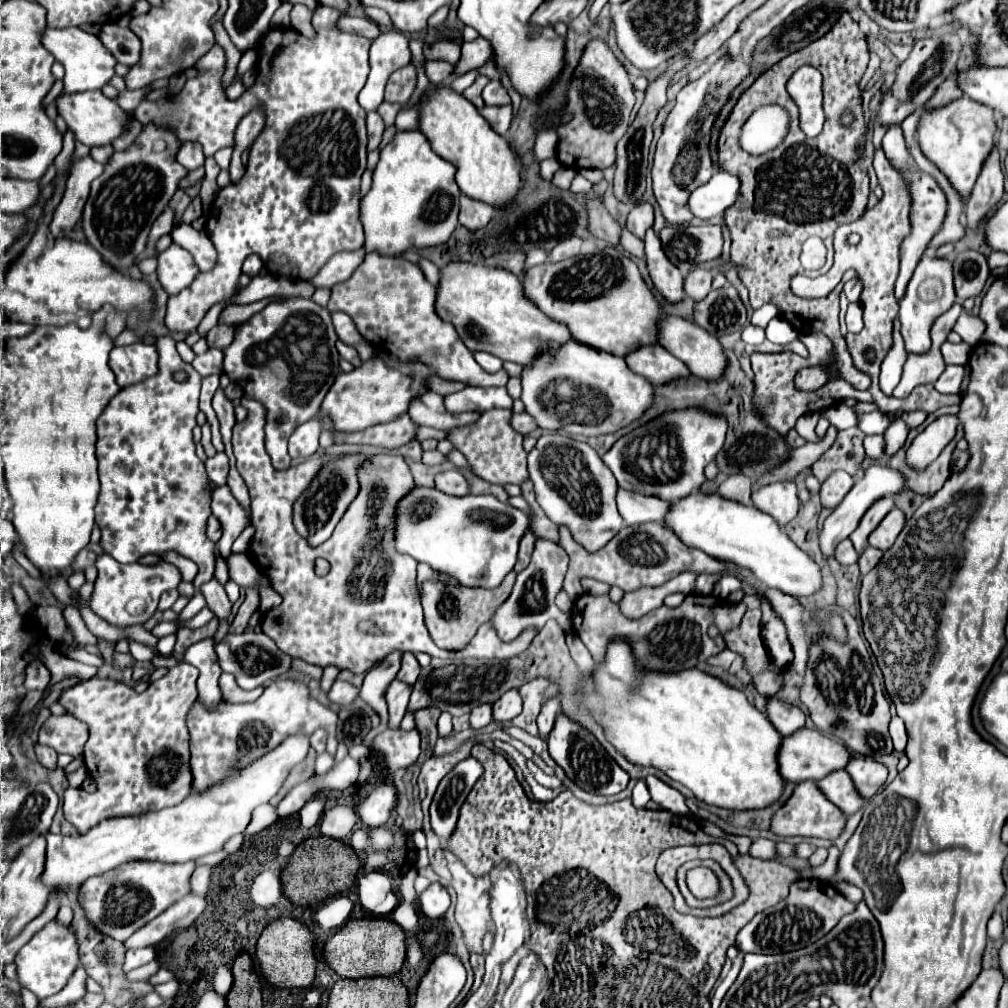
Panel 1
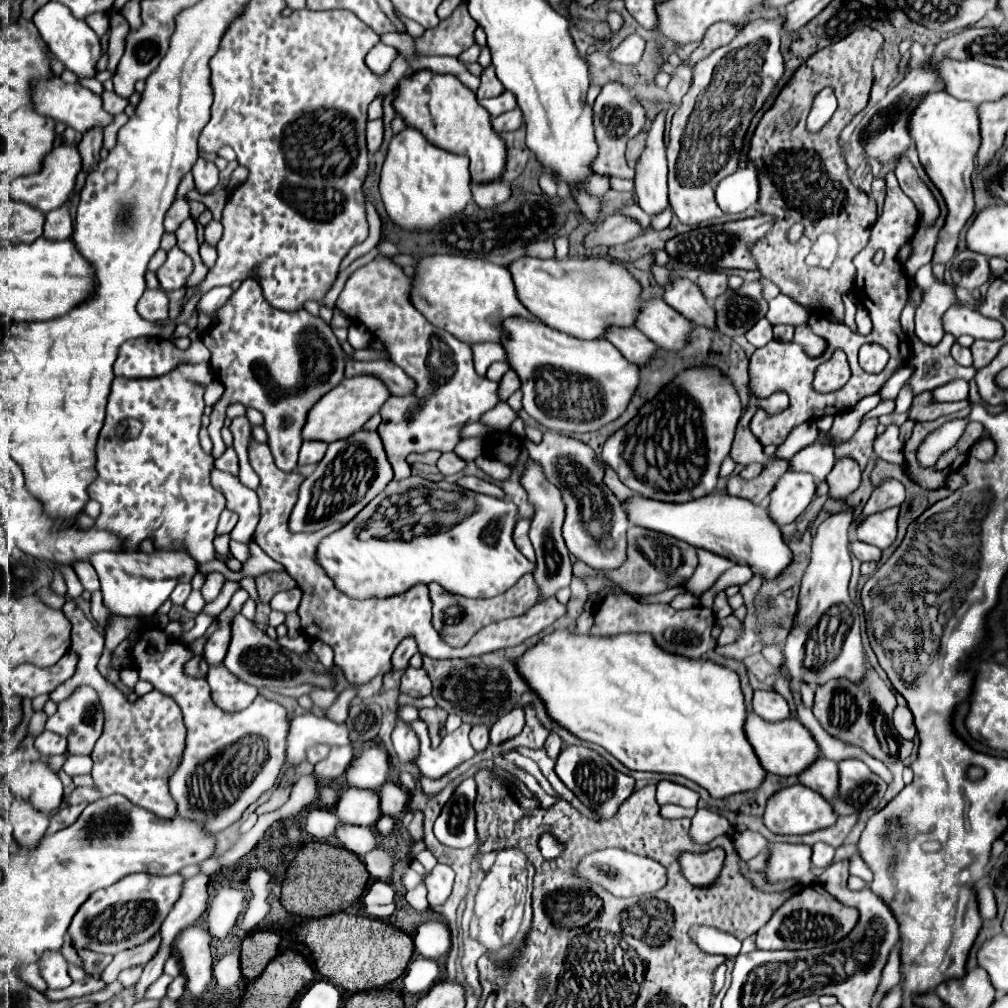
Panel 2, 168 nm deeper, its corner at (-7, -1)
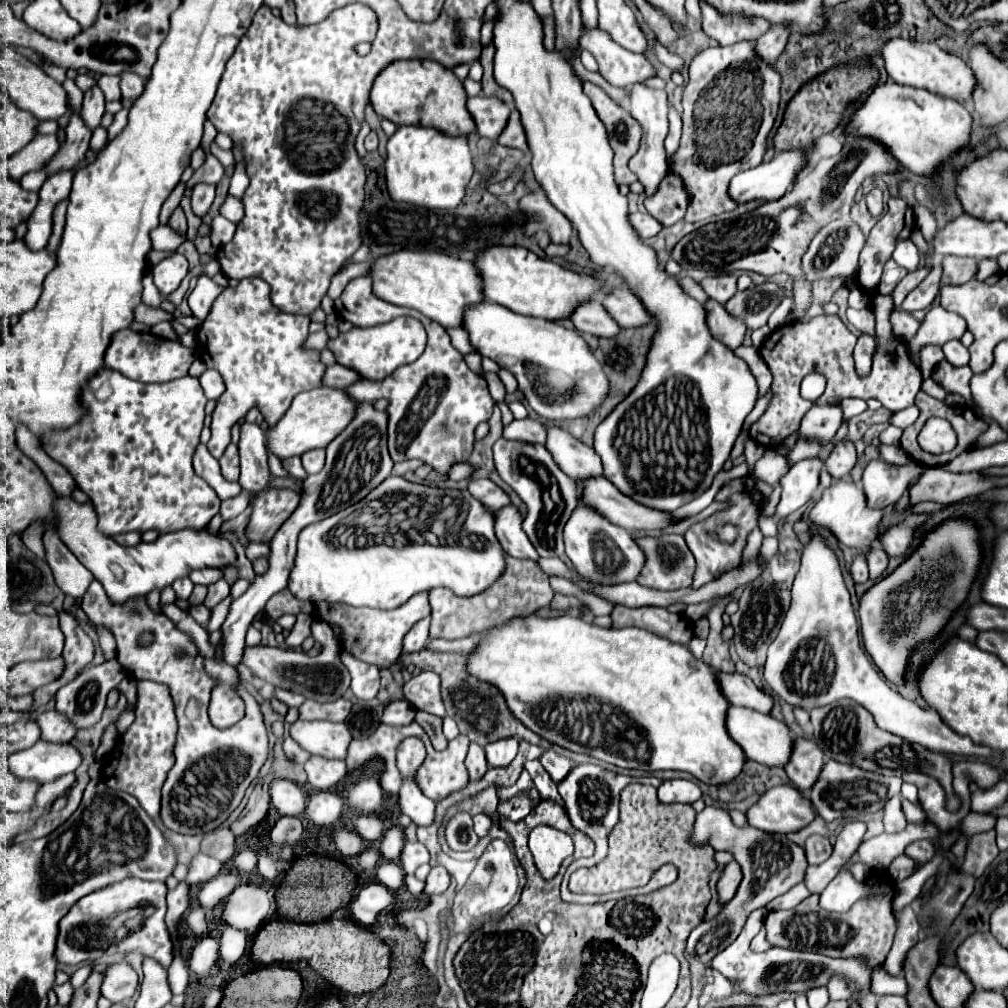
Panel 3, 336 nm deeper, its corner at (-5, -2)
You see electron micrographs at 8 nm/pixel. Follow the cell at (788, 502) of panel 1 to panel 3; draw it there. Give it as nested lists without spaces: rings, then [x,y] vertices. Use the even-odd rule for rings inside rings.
[[[820,456],[804,458],[796,462],[780,480],[782,484],[782,498],[776,508],[776,518],[784,518],[798,508],[802,508],[818,488],[818,474],[824,462]]]

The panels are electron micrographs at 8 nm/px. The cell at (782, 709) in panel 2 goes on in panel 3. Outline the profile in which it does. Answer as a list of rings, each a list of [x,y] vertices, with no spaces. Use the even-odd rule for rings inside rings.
[[[716,672],[718,684],[722,688],[722,696],[732,706],[742,706],[742,708],[754,708],[762,714],[768,714],[772,708],[772,698],[766,696],[762,690],[754,686],[754,682],[744,676],[744,674],[726,674],[726,672]]]

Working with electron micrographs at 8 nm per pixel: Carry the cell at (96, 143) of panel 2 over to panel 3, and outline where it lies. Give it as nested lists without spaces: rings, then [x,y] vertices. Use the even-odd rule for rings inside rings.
[[[98,84],[84,92],[84,104],[82,104],[82,112],[80,114],[82,114],[84,122],[90,128],[96,128],[100,124],[100,118],[104,114],[104,104],[106,104],[106,100],[104,100],[104,94],[98,88]]]

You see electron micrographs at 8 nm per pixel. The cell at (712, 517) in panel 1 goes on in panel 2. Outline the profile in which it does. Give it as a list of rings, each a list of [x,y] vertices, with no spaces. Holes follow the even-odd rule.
[[[726,491],[692,499],[692,503],[664,503],[646,497],[628,501],[630,523],[672,535],[692,547],[704,547],[716,555],[724,555],[738,565],[748,565],[754,575],[776,579],[788,563],[792,563],[792,549],[784,543],[780,525],[768,515],[766,505],[754,505],[748,499],[732,497]]]

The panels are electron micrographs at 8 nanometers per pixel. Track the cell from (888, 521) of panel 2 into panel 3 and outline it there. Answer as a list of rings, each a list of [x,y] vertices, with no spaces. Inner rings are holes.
[[[832,480],[832,484],[822,492],[820,500],[812,506],[808,518],[812,524],[828,528],[840,544],[866,550],[878,538],[878,522],[882,518],[882,510],[868,508],[864,492],[852,480]]]

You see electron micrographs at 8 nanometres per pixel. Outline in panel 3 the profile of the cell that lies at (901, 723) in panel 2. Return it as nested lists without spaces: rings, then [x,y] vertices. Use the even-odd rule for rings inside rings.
[[[818,534],[812,536],[812,540],[804,546],[802,566],[792,586],[792,606],[782,622],[776,640],[768,648],[768,658],[764,664],[764,680],[780,700],[788,702],[794,708],[802,708],[810,712],[834,700],[850,698],[862,704],[868,712],[872,712],[878,728],[892,732],[900,738],[906,738],[910,742],[922,744],[924,748],[946,752],[946,754],[1002,760],[1002,752],[994,752],[992,748],[978,746],[978,744],[972,746],[970,738],[954,734],[954,730],[950,730],[934,710],[924,710],[918,704],[904,700],[896,692],[896,688],[890,688],[886,680],[880,678],[874,664],[870,664],[868,656],[860,648],[858,620],[852,610],[850,592],[844,584],[838,560]],[[814,638],[824,640],[830,646],[830,656],[834,660],[834,676],[830,676],[830,680],[822,684],[822,688],[818,688],[818,676],[806,676],[806,680],[802,680],[802,676],[798,676],[798,680],[790,680],[790,676],[786,676],[786,668],[790,668],[790,660],[794,660],[794,652],[798,652],[798,648],[802,648],[806,640],[814,640]]]

